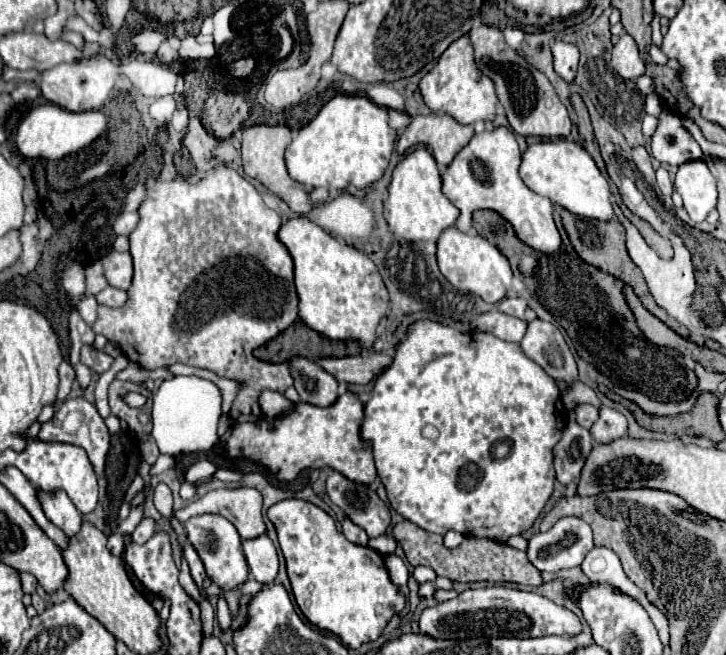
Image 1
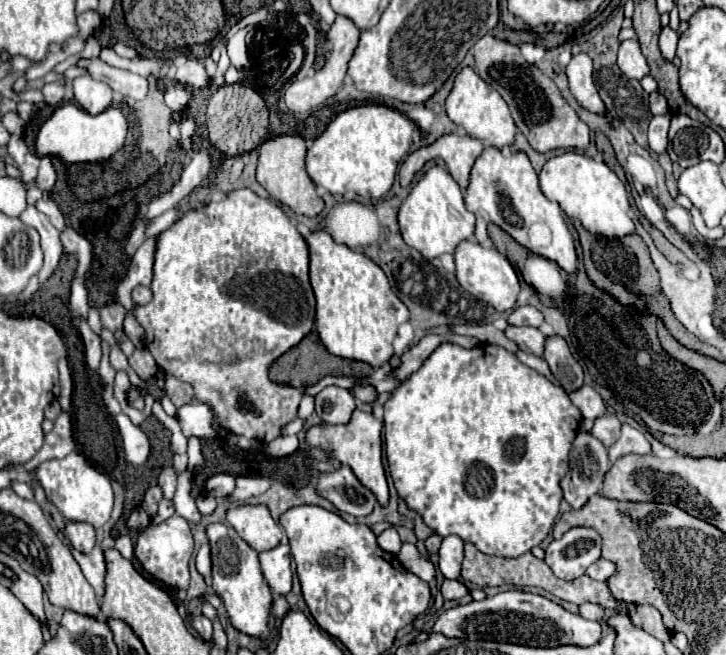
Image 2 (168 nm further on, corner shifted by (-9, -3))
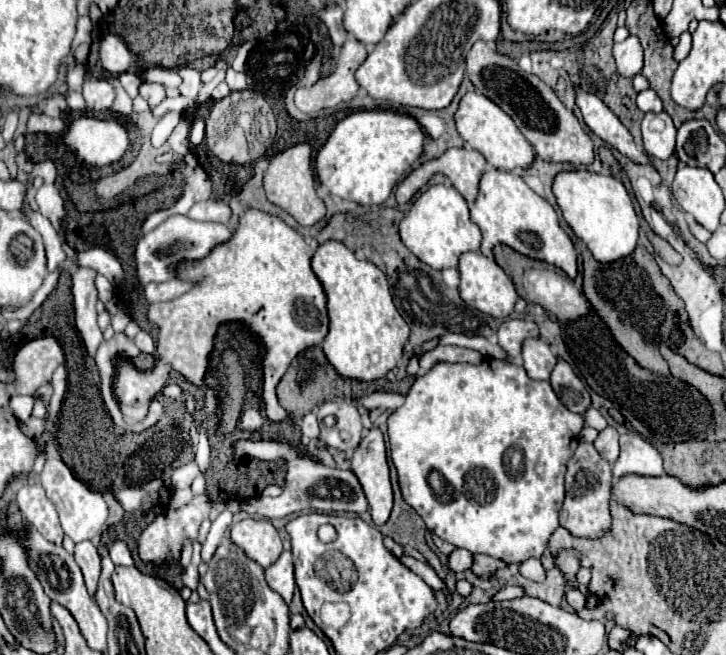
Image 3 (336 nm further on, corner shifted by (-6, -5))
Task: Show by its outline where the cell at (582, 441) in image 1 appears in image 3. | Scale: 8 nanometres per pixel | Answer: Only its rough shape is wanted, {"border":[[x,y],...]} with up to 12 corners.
{"border":[[580,442],[566,470],[560,524],[574,536],[610,528],[610,464]]}

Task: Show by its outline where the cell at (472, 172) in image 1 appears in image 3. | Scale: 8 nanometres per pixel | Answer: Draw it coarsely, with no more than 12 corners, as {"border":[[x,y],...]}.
{"border":[[486,170],[470,208],[482,254],[508,244],[576,278],[550,202],[508,170]]}

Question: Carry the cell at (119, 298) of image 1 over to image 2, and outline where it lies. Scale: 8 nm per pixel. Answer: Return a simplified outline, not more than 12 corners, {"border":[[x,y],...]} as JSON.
{"border":[[149,286],[133,290],[133,302],[137,306],[153,300]]}

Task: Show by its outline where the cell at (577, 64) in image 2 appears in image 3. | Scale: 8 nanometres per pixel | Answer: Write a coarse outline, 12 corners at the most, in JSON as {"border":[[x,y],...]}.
{"border":[[576,88],[586,126],[634,162],[650,158],[618,116],[592,92]]}

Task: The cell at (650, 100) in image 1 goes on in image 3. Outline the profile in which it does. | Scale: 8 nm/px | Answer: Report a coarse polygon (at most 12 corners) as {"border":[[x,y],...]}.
{"border":[[652,88],[642,90],[636,104],[642,112],[662,112],[662,102]]}

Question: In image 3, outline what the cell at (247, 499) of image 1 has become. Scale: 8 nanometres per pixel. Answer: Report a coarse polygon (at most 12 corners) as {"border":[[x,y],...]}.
{"border":[[244,518],[230,538],[262,568],[282,552],[268,520]]}

